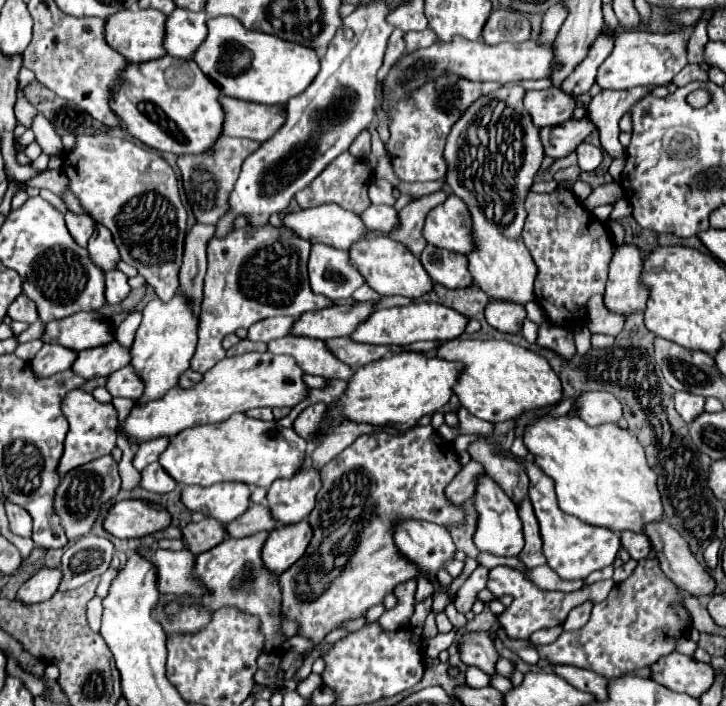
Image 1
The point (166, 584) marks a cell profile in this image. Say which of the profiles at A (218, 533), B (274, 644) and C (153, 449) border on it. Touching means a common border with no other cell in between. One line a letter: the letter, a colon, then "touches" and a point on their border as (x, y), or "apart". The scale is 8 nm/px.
A: touches (189, 550)
B: touches (195, 580)
C: apart

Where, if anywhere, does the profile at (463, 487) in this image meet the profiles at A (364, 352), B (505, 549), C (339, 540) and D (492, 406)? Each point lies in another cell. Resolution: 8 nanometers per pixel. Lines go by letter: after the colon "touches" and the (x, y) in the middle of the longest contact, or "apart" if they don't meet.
A: apart
B: touches (476, 482)
C: touches (446, 488)
D: apart

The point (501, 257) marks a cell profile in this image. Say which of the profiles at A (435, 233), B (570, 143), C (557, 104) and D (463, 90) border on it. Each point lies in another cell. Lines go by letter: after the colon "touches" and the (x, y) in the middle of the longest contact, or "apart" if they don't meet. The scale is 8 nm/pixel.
A: touches (469, 220)
B: touches (541, 142)
C: touches (528, 112)
D: touches (455, 123)

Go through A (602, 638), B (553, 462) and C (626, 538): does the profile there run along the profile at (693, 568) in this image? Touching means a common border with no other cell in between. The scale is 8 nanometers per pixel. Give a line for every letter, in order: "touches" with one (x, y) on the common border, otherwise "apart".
A: touches (665, 574)
B: touches (650, 523)
C: touches (648, 539)

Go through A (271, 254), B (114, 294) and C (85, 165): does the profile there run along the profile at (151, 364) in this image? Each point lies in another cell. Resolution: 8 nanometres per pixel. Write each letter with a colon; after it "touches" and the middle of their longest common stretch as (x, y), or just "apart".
A: touches (196, 341)
B: apart
C: touches (169, 299)

